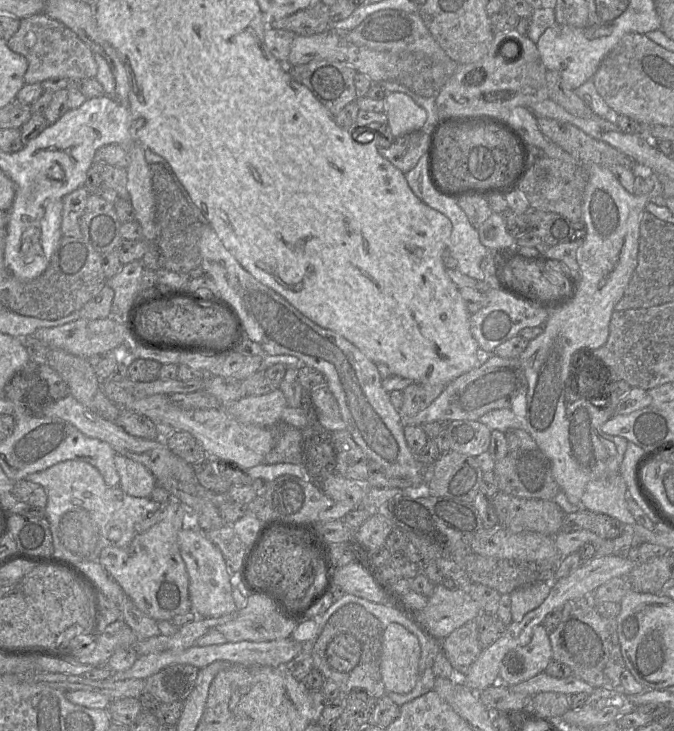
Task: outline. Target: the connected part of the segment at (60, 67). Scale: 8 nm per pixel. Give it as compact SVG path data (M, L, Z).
M44 13L20 19L19 28L7 40L7 46L24 56L28 62L24 75L25 84L42 83L52 78L94 78L97 74L97 64L90 48L72 30Z

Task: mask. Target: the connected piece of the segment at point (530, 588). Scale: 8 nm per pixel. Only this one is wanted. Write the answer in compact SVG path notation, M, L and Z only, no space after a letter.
M551 581L522 586L510 594L512 622L520 622L530 611L539 607L551 590Z

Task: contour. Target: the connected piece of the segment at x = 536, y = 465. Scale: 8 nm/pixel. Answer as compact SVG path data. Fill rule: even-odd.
M539 448L532 451L509 452L504 458L495 462L493 473L499 491L516 497L553 500L561 490L553 478L550 461Z

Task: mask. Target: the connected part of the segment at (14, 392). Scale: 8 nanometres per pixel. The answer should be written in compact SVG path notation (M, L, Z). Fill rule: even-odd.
M30 360L4 388L14 407L32 417L43 417L45 407L69 394L68 385L53 368Z

